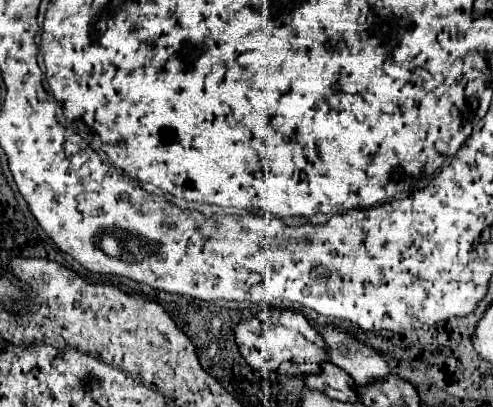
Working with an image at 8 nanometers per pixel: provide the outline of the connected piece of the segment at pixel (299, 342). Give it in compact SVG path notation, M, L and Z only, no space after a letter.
M272 309L268 313L256 313L248 319L242 319L234 327L234 339L240 355L254 369L266 369L290 375L304 377L320 371L320 361L326 359L326 343L314 327L304 319L304 315L292 309Z

